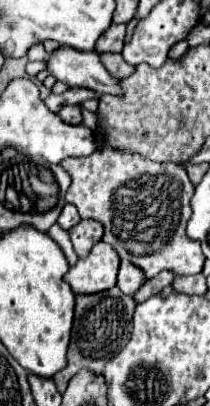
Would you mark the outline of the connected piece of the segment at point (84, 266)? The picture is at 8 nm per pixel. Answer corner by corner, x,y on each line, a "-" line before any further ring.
100,241
98,245
92,247
88,257
78,259
78,263
68,269
64,279
70,283
76,295
108,291
116,285
118,265
120,257
114,253
114,249

